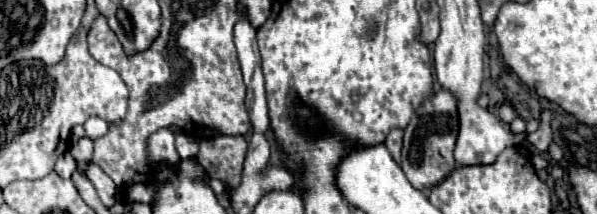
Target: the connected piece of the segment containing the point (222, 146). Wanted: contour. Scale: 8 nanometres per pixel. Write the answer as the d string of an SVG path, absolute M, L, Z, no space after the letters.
M217 135L201 141L197 159L205 167L205 171L211 173L211 177L221 179L225 185L235 189L241 183L245 153L247 153L245 137Z

